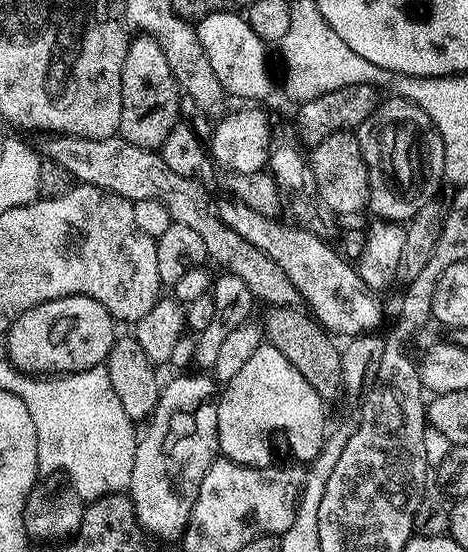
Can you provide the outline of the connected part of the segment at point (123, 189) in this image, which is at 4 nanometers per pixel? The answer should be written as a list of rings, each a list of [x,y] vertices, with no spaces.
[[[54,135],[45,144],[44,155],[54,160],[65,172],[74,176],[74,181],[102,188],[105,192],[114,192],[128,200],[154,200],[167,206],[167,214],[175,224],[188,226],[203,238],[205,255],[210,261],[222,264],[222,269],[234,272],[251,290],[254,301],[265,303],[274,308],[296,309],[302,303],[300,294],[295,290],[291,278],[283,274],[276,262],[271,262],[263,250],[251,246],[245,238],[239,238],[233,230],[217,217],[196,180],[179,178],[175,170],[163,162],[160,151],[143,149],[127,142],[121,135],[108,136],[102,140],[92,140],[82,136]]]

